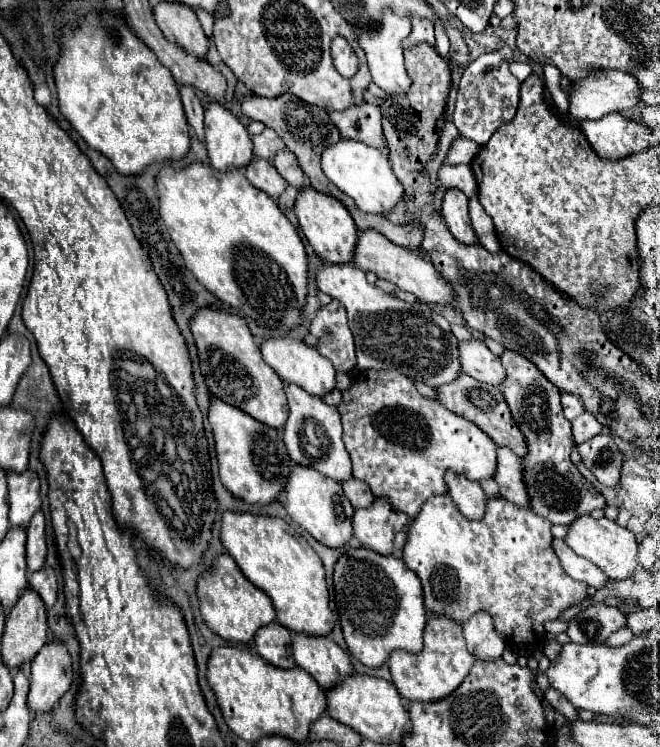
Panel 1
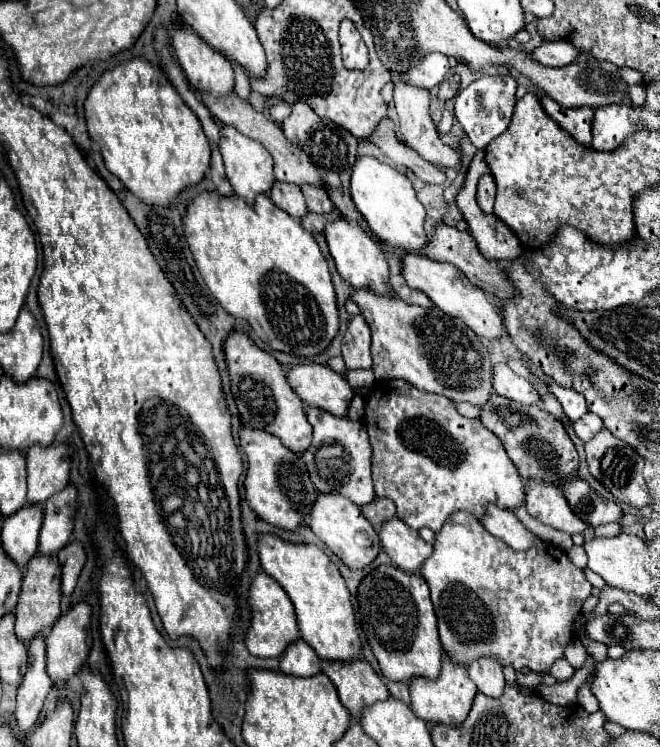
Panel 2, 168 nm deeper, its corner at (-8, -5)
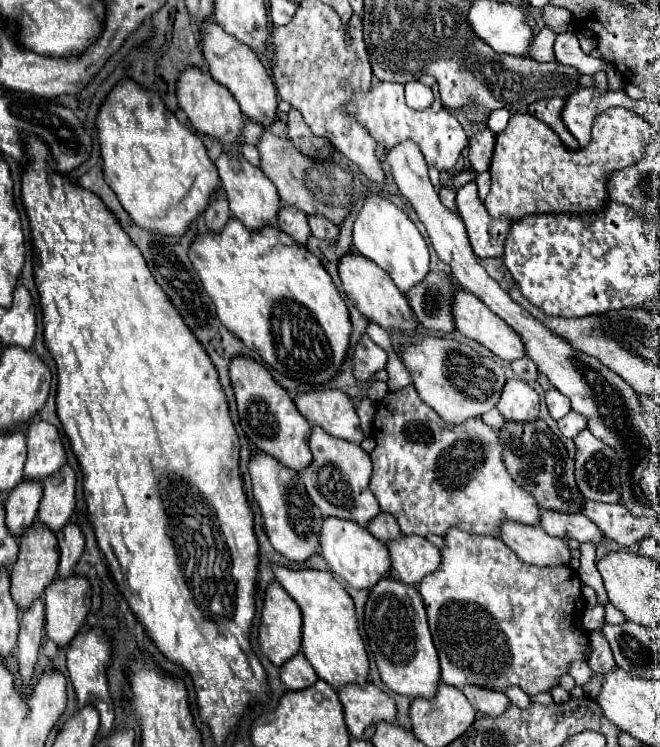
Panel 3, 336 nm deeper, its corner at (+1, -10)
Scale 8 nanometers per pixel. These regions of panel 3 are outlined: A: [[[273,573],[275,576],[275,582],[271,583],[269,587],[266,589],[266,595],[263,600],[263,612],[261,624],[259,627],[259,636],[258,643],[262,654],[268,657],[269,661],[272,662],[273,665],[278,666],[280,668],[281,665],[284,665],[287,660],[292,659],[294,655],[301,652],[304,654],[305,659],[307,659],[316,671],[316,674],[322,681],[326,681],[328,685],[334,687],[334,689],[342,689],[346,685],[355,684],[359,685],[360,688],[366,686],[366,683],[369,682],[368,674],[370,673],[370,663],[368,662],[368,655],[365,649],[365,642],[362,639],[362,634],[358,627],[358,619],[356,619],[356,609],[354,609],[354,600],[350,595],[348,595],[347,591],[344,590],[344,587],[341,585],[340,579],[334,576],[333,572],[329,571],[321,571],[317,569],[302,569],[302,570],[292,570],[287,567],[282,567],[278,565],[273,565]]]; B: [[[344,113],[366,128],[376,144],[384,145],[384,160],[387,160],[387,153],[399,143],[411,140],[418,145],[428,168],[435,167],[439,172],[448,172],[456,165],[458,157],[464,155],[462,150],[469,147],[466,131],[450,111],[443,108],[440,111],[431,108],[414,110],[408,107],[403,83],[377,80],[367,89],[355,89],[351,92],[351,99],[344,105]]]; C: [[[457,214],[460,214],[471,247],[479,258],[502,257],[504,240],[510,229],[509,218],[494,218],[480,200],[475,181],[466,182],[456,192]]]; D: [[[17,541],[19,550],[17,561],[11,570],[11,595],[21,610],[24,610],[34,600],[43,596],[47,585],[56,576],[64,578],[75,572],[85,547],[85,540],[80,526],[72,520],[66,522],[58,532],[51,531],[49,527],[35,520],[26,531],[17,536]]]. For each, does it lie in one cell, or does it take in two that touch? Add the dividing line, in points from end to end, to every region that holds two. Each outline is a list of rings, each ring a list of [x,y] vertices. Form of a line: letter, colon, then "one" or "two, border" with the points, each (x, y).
A: two, border (275, 582), (299, 606), (302, 618), (301, 651)
B: one
C: one
D: two, border (55, 532), (59, 550), (57, 575)

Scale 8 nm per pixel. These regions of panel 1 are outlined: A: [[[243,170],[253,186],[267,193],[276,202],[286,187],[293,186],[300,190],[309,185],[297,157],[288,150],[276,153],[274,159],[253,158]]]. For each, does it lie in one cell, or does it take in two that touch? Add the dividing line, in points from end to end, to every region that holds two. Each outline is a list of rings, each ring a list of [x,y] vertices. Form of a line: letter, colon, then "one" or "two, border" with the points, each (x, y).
A: two, border (272, 159), (271, 162), (274, 168), (288, 185)

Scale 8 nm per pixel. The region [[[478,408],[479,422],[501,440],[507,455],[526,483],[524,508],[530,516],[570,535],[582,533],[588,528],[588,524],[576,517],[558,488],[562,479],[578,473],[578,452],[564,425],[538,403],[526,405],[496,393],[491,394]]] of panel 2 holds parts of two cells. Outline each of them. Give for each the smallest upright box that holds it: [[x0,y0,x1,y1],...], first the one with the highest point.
[[478,393,578,485],[524,480,588,534]]

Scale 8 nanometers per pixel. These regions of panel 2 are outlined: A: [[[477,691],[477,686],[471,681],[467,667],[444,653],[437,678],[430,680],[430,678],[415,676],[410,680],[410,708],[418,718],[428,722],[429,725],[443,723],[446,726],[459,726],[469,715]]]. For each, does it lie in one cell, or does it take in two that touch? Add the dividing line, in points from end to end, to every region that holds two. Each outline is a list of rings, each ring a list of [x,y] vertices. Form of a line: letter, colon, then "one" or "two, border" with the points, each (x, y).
A: one

